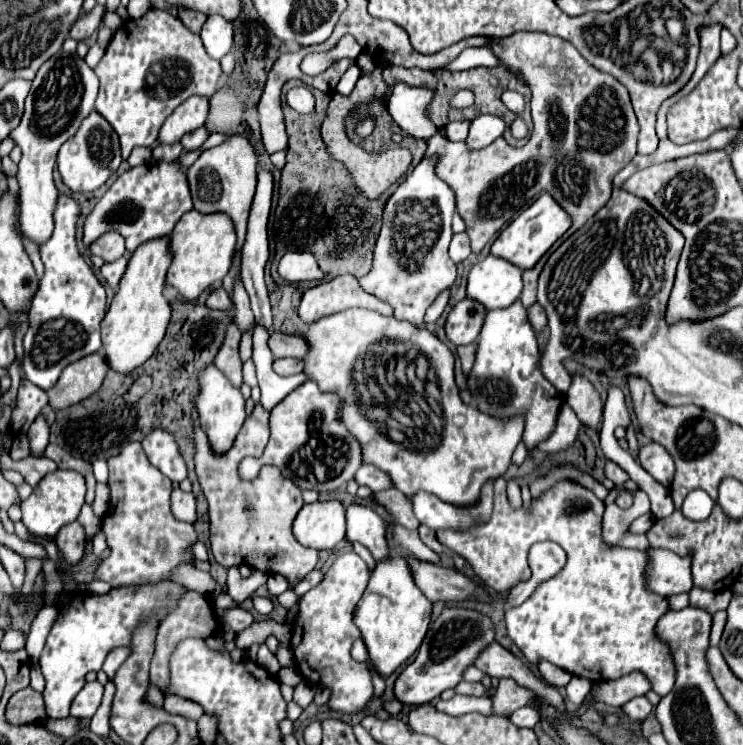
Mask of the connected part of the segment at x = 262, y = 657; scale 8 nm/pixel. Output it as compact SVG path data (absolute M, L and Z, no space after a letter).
M261 644L259 646L259 654L257 654L257 664L261 666L261 668L265 668L267 672L271 672L271 676L273 674L277 674L279 672L279 662L277 662L277 658L269 652L269 648L265 646L265 644Z

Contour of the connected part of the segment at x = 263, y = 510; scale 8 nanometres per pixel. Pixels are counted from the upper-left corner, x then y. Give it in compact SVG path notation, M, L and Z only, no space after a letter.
M257 404L253 414L239 430L233 448L225 456L215 456L211 452L207 436L199 428L197 412L193 412L193 424L197 448L195 470L203 494L209 502L209 526L211 526L209 542L215 560L223 568L229 568L233 564L247 564L263 572L283 574L289 580L289 584L307 576L315 568L319 556L317 550L301 546L291 532L293 520L297 512L303 508L299 486L295 486L293 480L283 478L283 474L275 466L263 466L253 482L241 482L237 478L239 458L263 456L263 450L269 440L269 412L263 410L261 404Z

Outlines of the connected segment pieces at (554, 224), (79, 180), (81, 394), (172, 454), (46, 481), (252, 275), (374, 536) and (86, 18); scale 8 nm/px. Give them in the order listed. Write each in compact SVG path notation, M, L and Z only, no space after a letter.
M545 192L499 234L499 238L491 246L491 254L511 260L521 270L533 268L537 260L569 230L569 226L571 226L571 216L555 202L553 196Z
M93 110L91 116L83 120L79 132L61 146L57 158L57 170L71 192L93 192L107 182L107 178L119 168L121 162L123 158L121 158L119 138L115 130L103 116L99 116Z
M93 352L91 356L69 364L63 370L63 376L59 376L55 388L47 392L49 406L61 410L91 396L101 386L107 370L107 360L103 360L101 352Z
M161 426L151 428L141 446L147 460L163 474L167 474L167 478L171 478L173 482L181 482L183 478L187 478L187 464L175 444L175 436L171 436L169 430Z
M55 470L49 472L31 492L27 500L23 500L21 510L23 510L23 524L27 526L29 532L37 536L47 536L53 538L61 526L77 520L79 510L85 502L85 478L75 472L75 470Z
M259 170L259 180L257 180L257 194L253 198L251 214L249 214L249 226L247 226L247 238L241 248L241 282L251 298L251 310L255 314L255 322L263 324L269 332L273 332L273 316L271 316L271 304L267 296L267 286L265 286L265 264L269 258L269 240L267 240L267 220L269 220L269 210L271 210L271 196L273 196L273 176L265 170Z
M353 502L347 506L347 540L365 544L375 560L391 556L385 542L385 520L367 504Z
M97 4L91 12L83 14L83 16L73 24L69 36L71 36L73 40L77 40L77 42L81 42L81 40L89 40L89 38L97 32L99 22L101 22L101 18L103 18L103 12L105 12L105 8L103 8L101 4Z

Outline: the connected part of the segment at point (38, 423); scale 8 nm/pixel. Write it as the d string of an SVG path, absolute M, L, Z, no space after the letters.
M39 414L33 424L29 426L27 430L27 438L31 442L31 450L33 450L33 456L41 456L47 442L49 442L49 424L47 424L47 418L43 414Z

